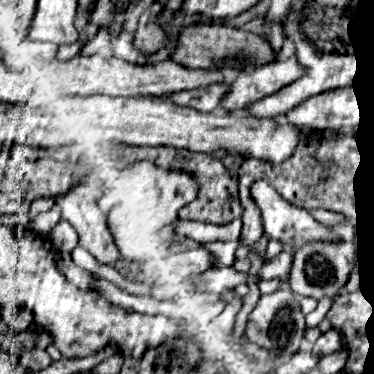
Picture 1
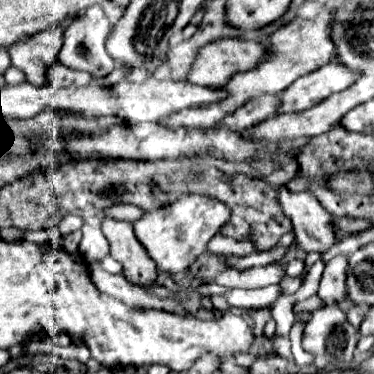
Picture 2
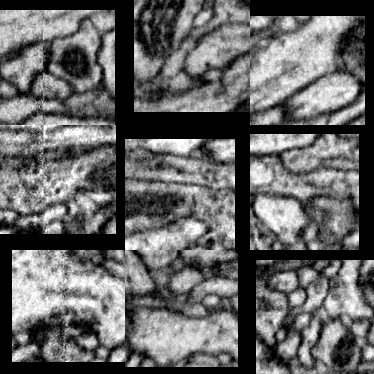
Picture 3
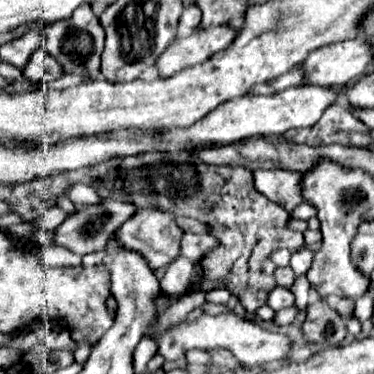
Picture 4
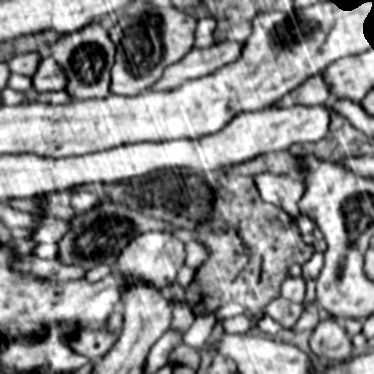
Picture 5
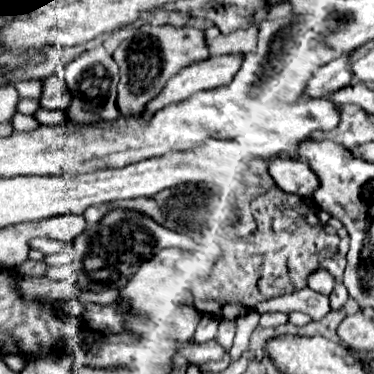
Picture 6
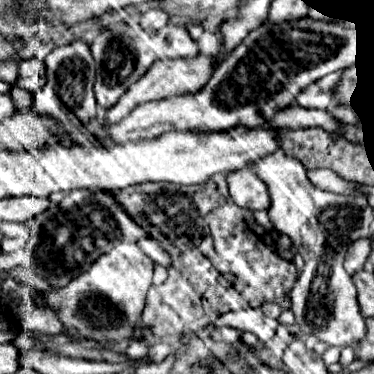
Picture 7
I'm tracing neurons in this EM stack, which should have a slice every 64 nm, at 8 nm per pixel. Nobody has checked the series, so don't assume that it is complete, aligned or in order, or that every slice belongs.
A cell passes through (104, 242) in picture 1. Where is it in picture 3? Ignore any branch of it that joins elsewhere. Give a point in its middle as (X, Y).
(127, 275)

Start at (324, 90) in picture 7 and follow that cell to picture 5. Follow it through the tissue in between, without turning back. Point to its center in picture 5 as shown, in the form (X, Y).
(312, 92)

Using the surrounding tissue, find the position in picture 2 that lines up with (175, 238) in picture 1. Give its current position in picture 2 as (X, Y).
(223, 256)

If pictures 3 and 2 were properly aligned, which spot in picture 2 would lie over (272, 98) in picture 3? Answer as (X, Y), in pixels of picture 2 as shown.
(281, 83)

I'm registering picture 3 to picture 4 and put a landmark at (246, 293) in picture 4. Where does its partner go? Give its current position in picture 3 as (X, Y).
(260, 317)

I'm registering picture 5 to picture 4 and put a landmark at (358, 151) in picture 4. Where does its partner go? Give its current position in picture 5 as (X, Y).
(367, 166)

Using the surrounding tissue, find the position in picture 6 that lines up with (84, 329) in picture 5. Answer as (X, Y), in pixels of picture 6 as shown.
(107, 347)

